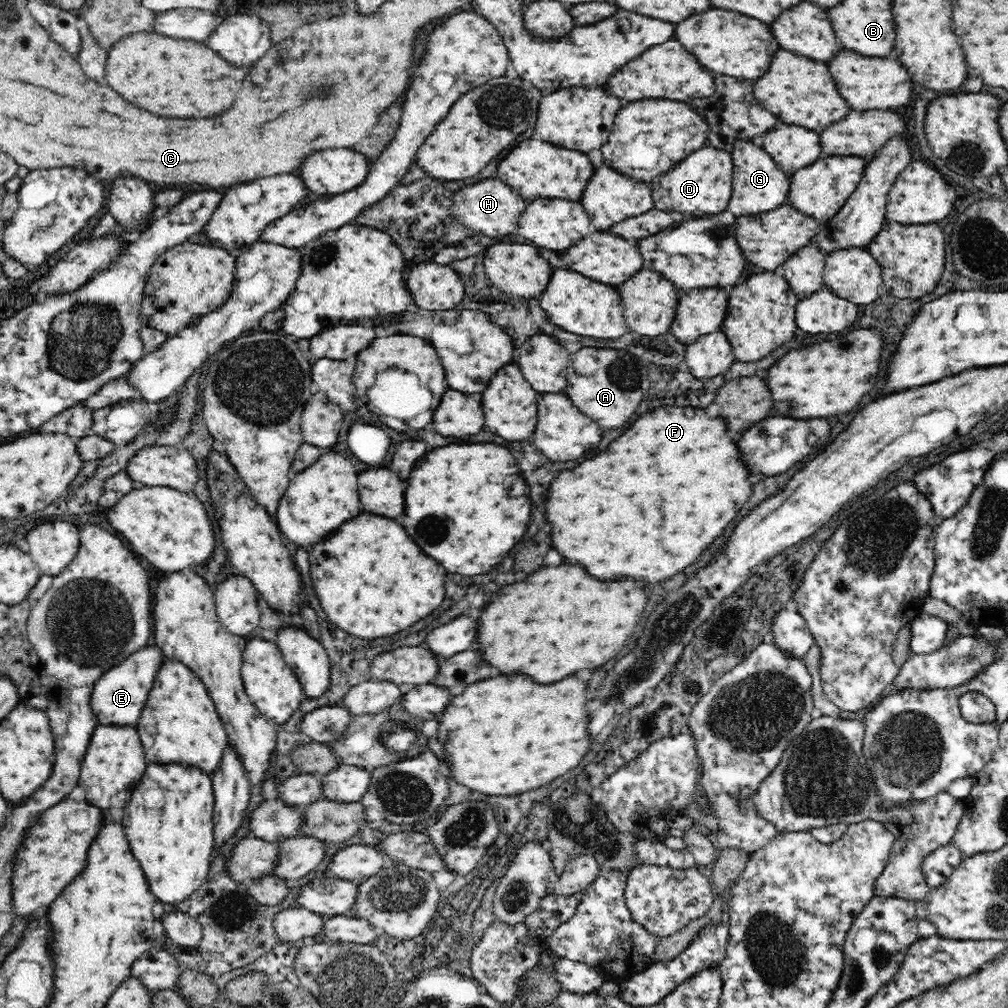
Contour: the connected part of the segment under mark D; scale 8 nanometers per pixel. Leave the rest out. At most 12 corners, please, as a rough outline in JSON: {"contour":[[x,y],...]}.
{"contour":[[708,144],[648,183],[654,208],[724,212],[731,153]]}

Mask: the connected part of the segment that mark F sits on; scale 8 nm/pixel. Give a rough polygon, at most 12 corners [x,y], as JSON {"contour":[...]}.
{"contour":[[662,406],[550,486],[600,580],[694,564],[752,496],[722,418]]}

